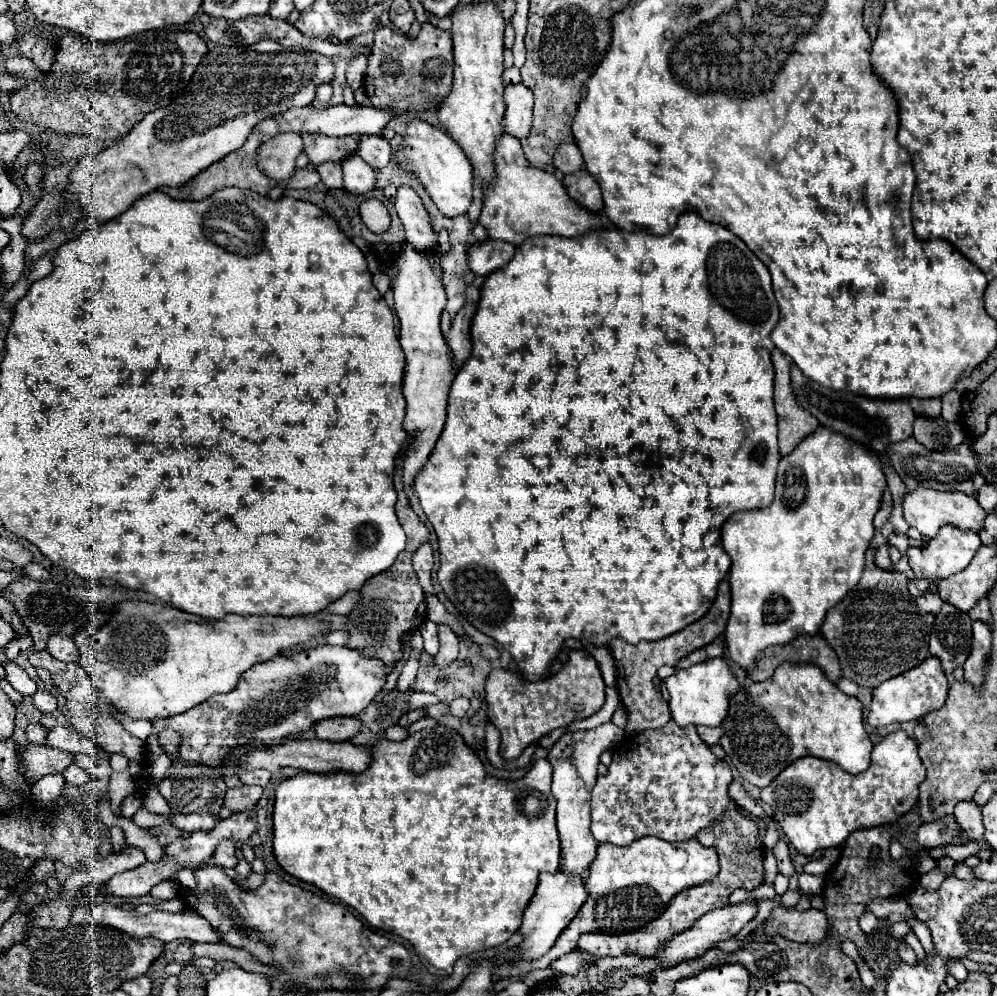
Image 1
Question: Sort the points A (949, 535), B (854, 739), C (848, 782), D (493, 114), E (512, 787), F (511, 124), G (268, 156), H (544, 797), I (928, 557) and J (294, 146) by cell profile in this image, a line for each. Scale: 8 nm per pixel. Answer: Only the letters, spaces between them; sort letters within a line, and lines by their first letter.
A I
B
C
D
E H
F
G J

